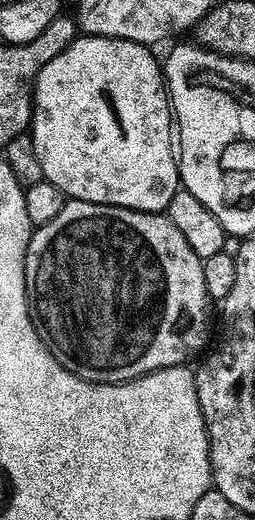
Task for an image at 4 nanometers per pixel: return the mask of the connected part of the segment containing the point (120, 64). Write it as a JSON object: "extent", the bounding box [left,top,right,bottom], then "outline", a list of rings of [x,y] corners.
{"extent":[28,35,180,213],"outline":[[[78,35],[67,49],[60,51],[60,55],[52,58],[38,73],[32,98],[32,124],[28,132],[36,147],[36,159],[40,159],[43,178],[52,182],[56,187],[60,187],[60,191],[64,191],[67,198],[97,205],[115,205],[125,209],[135,209],[141,213],[162,213],[172,203],[172,195],[176,195],[180,187],[176,156],[176,129],[172,124],[170,95],[163,66],[150,53],[153,53],[151,46],[142,45],[138,41],[129,41],[120,37]]]}

